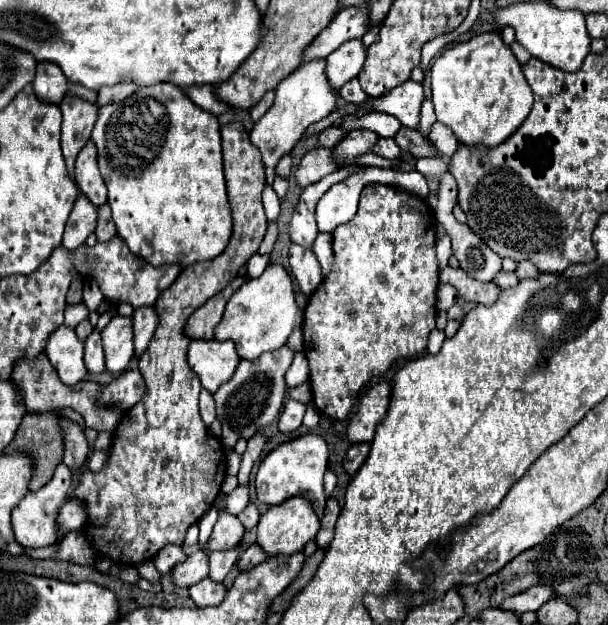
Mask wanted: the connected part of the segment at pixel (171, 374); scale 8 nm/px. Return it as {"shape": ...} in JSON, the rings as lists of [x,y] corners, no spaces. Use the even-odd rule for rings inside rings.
{"shape":[[[228,123],[222,125],[222,149],[224,149],[224,173],[226,173],[226,187],[228,187],[228,199],[232,205],[232,219],[234,219],[234,233],[218,257],[212,261],[200,261],[184,267],[180,277],[158,297],[156,301],[156,313],[158,313],[158,327],[156,333],[146,349],[146,353],[140,357],[140,373],[146,383],[144,397],[130,407],[112,439],[110,459],[108,465],[100,473],[84,471],[80,475],[80,485],[74,491],[74,497],[80,497],[86,501],[88,509],[88,523],[92,527],[98,527],[100,531],[86,531],[88,539],[92,541],[94,549],[100,555],[110,557],[112,561],[118,561],[120,565],[138,565],[142,561],[150,561],[164,545],[174,543],[182,545],[186,529],[202,519],[202,515],[212,507],[220,485],[224,481],[226,471],[220,471],[224,449],[220,439],[214,439],[204,421],[200,419],[198,411],[198,395],[202,389],[200,379],[190,369],[186,361],[188,345],[192,339],[186,335],[186,321],[188,317],[204,305],[214,293],[220,293],[236,275],[238,269],[254,255],[258,253],[260,241],[266,233],[266,215],[262,207],[262,191],[266,187],[266,175],[264,175],[264,163],[260,149],[256,149],[250,141],[250,133],[242,123]]]}

